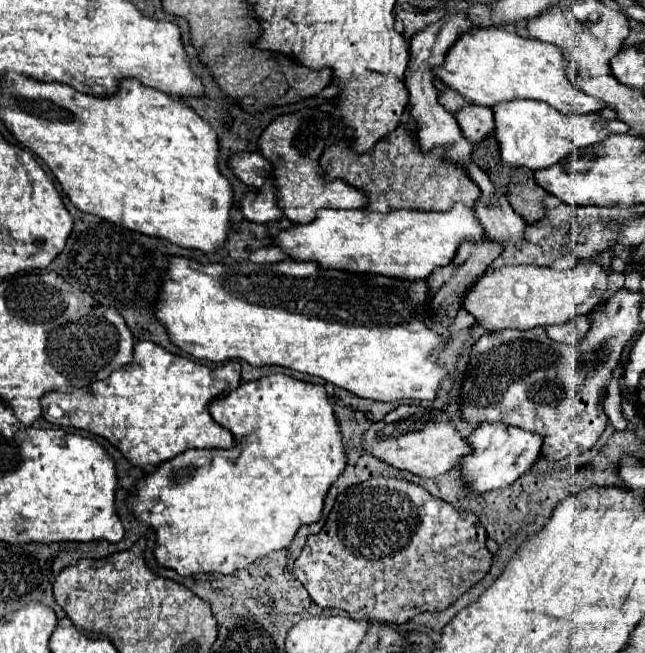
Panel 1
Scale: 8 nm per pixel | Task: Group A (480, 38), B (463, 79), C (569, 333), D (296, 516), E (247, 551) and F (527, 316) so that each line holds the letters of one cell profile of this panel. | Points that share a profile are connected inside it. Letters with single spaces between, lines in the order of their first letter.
A B
C
D E
F

